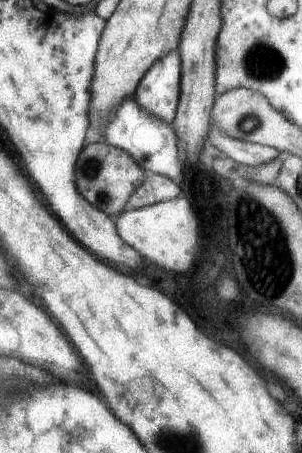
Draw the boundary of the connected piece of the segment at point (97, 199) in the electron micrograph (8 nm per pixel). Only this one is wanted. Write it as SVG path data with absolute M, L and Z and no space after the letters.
M101 141L87 143L84 147L77 160L75 178L85 200L110 217L121 214L127 208L128 201L145 180L145 171L131 154Z

